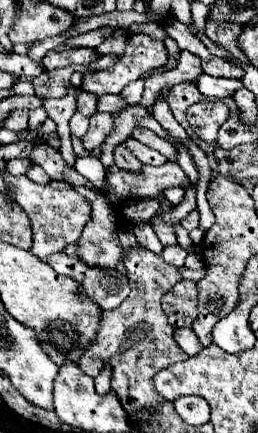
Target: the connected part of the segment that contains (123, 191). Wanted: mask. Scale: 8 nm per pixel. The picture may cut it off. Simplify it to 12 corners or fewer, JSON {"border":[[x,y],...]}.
{"border":[[178,163],[144,165],[128,173],[114,165],[104,193],[128,199],[160,197],[170,187],[188,187]]}

